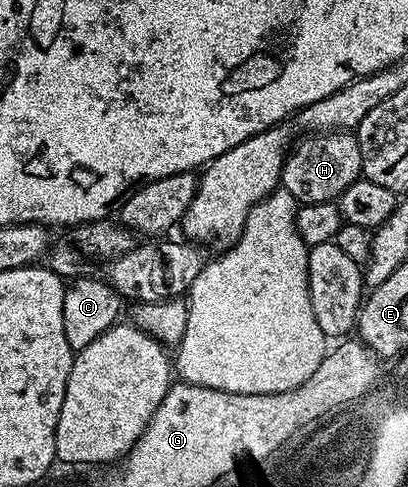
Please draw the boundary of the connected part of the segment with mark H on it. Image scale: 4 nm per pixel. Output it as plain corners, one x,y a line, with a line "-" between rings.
314,132
293,143
282,169
280,186
292,192
299,204
332,202
361,177
360,144
353,133

